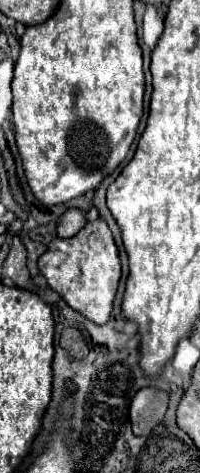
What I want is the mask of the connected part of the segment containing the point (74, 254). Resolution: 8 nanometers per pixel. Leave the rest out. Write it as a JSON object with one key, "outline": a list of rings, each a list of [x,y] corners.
{"outline":[[[103,219],[87,223],[71,239],[53,239],[49,249],[39,257],[39,269],[45,275],[47,285],[57,291],[71,309],[97,325],[109,321],[115,289],[121,279],[121,261],[113,235]]]}

